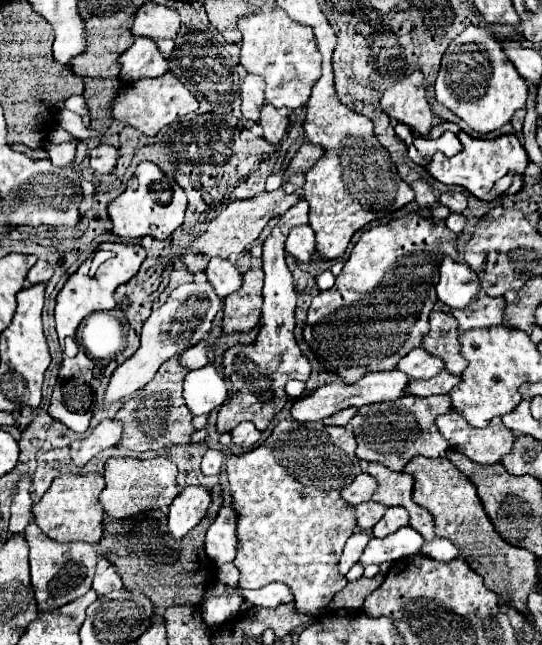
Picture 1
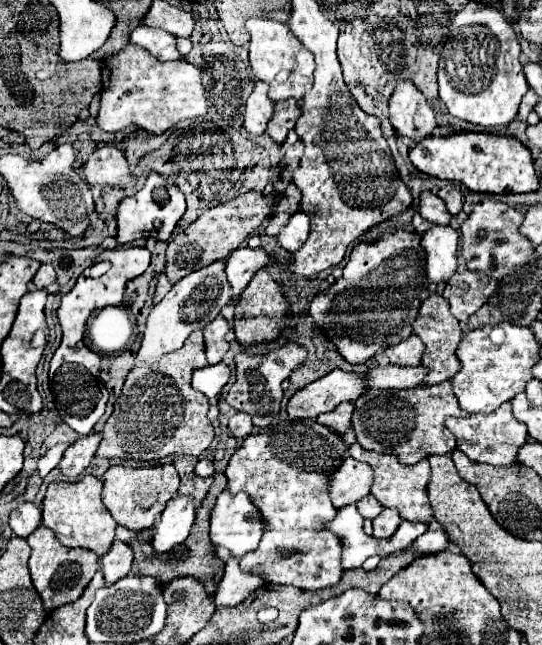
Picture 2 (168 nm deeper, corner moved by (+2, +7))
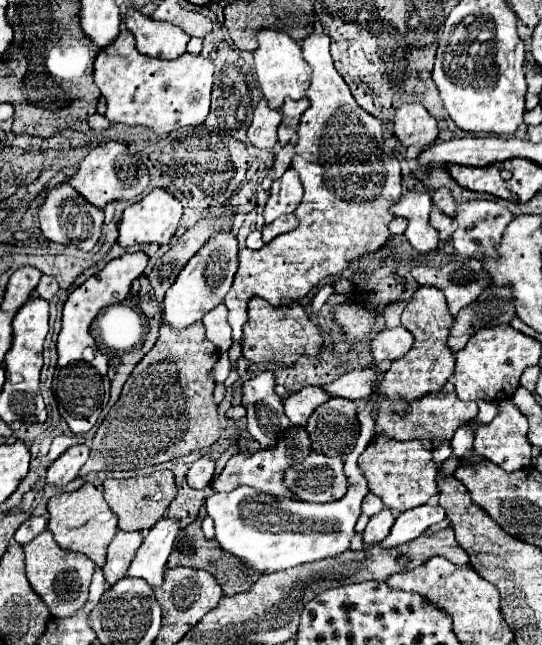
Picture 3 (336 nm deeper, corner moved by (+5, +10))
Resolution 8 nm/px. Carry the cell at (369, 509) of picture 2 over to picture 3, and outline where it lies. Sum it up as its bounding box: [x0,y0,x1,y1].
[361,492,385,516]

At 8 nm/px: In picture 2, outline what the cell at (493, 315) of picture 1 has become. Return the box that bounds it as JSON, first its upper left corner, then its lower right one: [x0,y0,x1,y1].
[442,269,498,323]

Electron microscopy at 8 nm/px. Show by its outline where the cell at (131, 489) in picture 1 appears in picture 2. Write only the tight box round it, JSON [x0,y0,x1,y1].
[102,465,180,531]

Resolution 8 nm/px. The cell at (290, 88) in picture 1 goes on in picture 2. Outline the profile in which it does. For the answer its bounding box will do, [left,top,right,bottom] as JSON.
[246,17,314,101]

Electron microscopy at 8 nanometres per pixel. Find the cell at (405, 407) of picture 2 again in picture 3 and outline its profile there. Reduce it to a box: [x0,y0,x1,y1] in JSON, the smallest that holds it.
[375,382,477,450]

